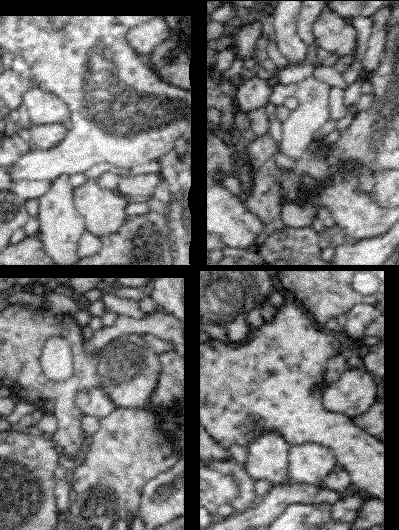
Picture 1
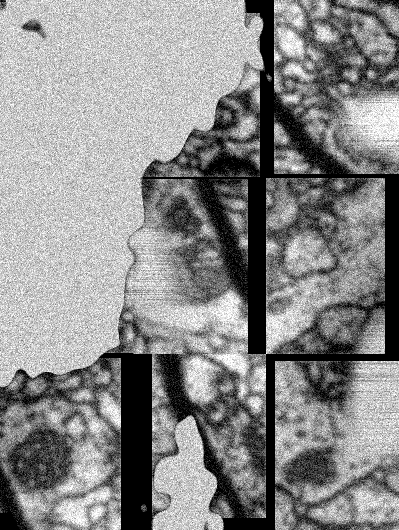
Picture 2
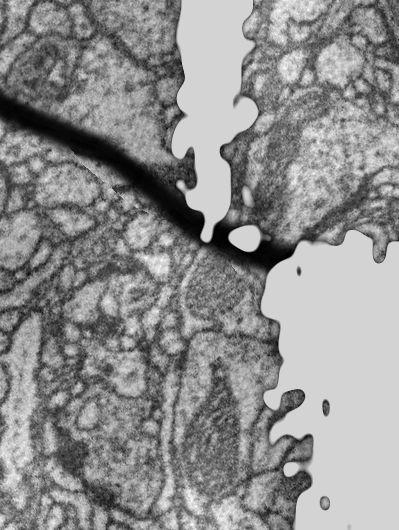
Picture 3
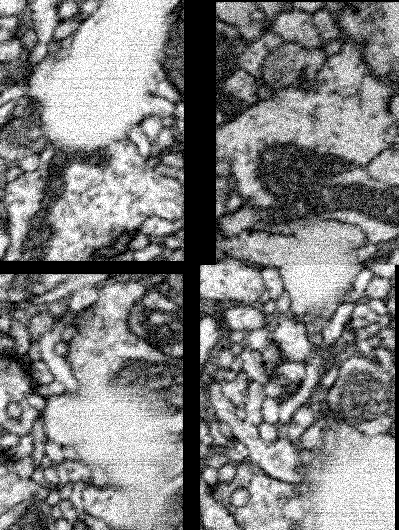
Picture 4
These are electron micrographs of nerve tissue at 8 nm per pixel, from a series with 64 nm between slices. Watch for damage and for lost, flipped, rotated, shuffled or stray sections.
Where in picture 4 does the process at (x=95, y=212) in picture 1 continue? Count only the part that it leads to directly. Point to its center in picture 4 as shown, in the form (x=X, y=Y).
(x=110, y=505)

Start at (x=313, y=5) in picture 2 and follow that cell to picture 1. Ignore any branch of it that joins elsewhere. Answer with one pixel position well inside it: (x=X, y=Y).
(x=346, y=510)

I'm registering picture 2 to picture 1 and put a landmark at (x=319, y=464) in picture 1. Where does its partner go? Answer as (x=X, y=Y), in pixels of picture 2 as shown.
(x=330, y=327)

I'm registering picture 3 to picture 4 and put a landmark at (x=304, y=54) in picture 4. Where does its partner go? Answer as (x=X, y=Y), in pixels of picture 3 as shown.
(x=59, y=49)

